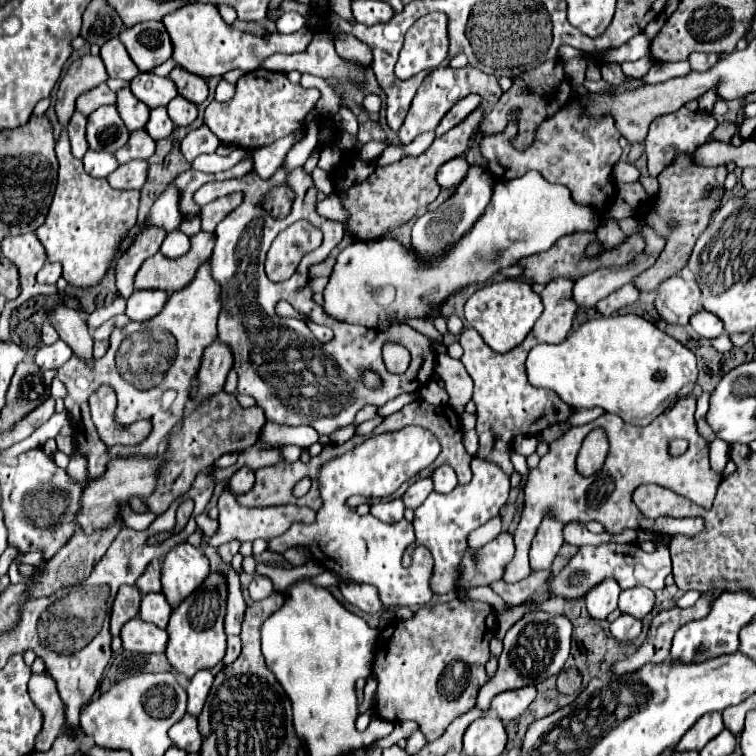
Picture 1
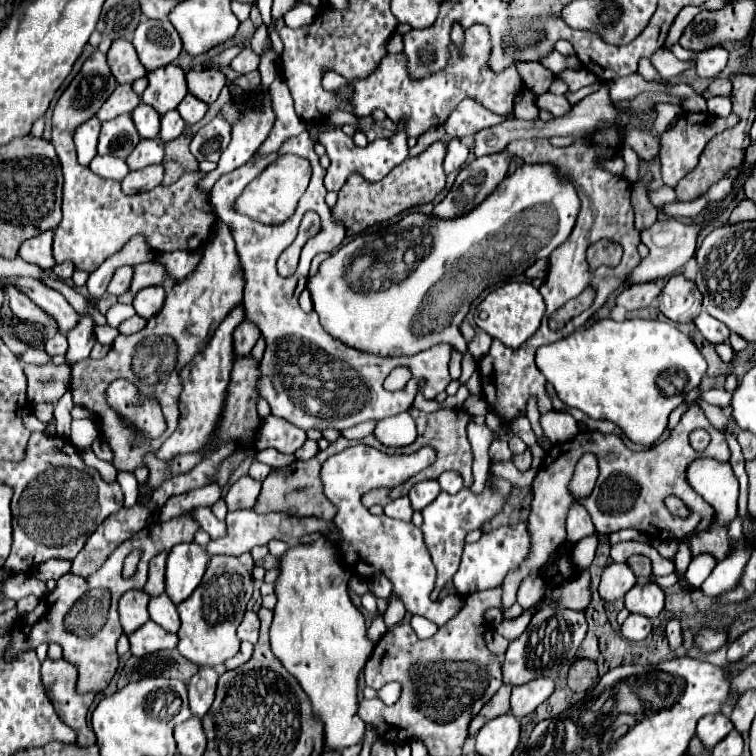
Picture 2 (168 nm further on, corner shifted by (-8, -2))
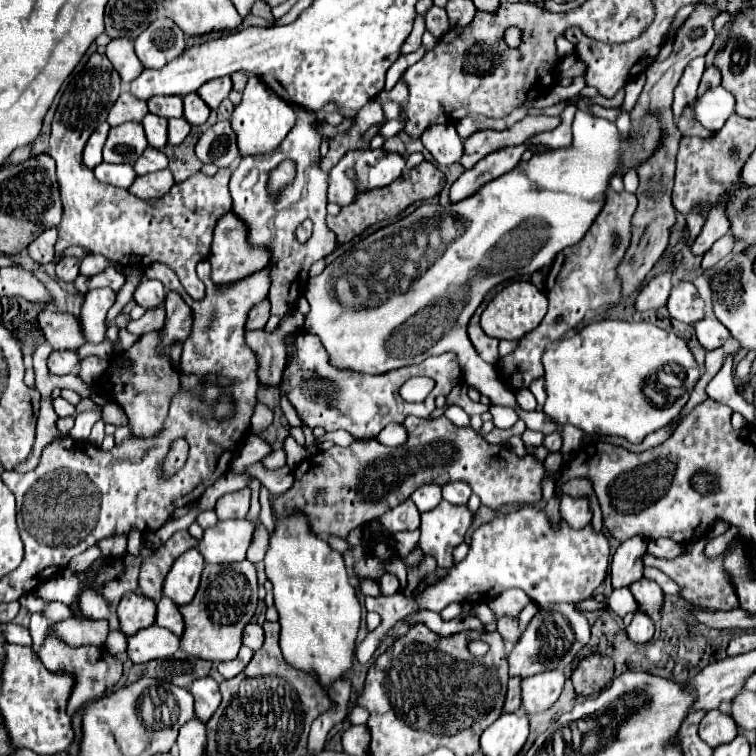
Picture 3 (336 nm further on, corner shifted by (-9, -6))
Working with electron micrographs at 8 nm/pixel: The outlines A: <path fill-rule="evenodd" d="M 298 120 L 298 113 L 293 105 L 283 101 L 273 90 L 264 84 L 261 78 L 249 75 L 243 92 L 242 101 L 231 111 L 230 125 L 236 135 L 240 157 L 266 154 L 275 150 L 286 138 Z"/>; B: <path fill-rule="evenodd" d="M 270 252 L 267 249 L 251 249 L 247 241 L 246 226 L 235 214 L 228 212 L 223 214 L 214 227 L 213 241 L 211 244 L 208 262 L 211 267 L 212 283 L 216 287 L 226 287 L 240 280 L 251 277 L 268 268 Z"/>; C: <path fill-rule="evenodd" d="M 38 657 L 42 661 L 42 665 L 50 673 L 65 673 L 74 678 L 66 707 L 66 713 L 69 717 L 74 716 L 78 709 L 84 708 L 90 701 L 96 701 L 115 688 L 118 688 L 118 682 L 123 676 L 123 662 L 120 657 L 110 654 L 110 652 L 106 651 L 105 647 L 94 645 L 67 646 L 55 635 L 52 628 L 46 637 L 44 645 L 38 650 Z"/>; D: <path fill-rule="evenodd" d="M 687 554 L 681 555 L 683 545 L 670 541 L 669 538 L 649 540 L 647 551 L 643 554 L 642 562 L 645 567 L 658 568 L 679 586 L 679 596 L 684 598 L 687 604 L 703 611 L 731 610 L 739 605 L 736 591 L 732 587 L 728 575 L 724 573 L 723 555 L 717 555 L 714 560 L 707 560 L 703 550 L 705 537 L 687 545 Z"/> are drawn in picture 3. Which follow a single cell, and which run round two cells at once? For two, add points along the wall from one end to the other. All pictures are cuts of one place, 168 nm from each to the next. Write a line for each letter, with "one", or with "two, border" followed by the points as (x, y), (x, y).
A: one
B: one
C: one
D: two, border (647, 552), (655, 557), (670, 558), (680, 555)

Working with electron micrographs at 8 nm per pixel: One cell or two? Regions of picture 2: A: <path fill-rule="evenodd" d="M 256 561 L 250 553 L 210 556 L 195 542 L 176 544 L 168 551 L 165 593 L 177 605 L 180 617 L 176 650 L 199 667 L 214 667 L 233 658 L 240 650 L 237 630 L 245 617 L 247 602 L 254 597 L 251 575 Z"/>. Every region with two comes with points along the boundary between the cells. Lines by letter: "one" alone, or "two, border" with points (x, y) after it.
A: two, border (210, 556), (199, 584), (177, 605)

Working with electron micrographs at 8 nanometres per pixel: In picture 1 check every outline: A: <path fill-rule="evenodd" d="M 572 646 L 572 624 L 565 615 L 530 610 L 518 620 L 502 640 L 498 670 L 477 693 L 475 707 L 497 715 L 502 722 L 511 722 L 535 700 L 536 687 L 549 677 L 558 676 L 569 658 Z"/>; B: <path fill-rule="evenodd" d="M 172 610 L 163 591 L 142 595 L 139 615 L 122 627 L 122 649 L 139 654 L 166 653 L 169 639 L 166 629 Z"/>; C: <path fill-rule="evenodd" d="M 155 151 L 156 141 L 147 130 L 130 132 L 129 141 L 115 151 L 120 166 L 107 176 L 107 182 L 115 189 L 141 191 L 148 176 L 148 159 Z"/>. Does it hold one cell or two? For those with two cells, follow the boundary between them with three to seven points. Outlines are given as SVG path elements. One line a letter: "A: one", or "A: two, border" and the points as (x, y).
A: two, border (536, 686), (529, 684), (497, 693), (489, 702), (489, 710)
B: two, border (137, 615), (151, 622), (165, 629)
C: two, border (147, 161), (136, 158), (120, 165)

